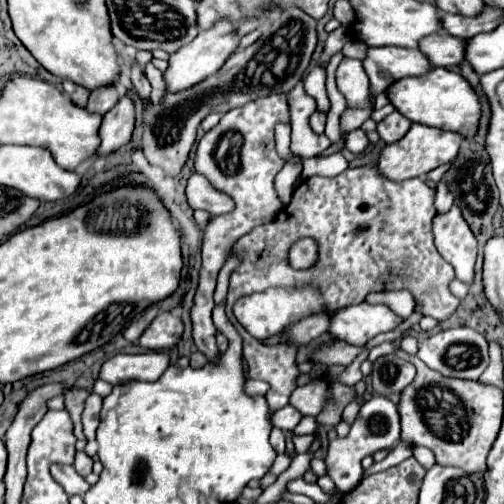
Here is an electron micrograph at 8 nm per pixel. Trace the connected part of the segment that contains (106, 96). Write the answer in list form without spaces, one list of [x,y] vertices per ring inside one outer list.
[[[106,86],[106,88],[92,90],[90,92],[90,98],[88,98],[86,110],[92,112],[92,114],[104,116],[108,110],[112,110],[112,106],[116,106],[118,98],[120,98],[120,94],[118,94],[118,88],[116,86]]]

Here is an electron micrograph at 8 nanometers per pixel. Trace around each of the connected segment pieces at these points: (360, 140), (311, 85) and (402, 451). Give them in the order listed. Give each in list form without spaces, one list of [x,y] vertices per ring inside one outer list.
[[[352,130],[352,132],[348,132],[346,136],[344,136],[344,148],[346,150],[350,150],[352,154],[362,154],[364,150],[366,150],[366,146],[368,146],[368,138],[366,138],[366,134],[364,134],[364,130]]]
[[[318,64],[314,70],[308,72],[304,78],[304,90],[308,96],[316,100],[316,110],[318,112],[328,112],[330,110],[330,100],[326,94],[326,66]]]
[[[400,442],[382,462],[374,462],[374,466],[372,468],[368,468],[368,470],[364,470],[364,476],[368,476],[368,474],[374,474],[374,472],[382,472],[382,470],[386,470],[386,468],[390,468],[390,466],[394,466],[394,464],[400,464],[400,462],[404,462],[406,458],[410,458],[412,456],[412,450],[410,450],[410,444],[406,444],[406,442]]]

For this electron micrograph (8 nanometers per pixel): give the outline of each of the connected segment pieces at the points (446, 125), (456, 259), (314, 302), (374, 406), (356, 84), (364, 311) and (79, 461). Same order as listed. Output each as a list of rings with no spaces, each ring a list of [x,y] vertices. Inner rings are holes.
[[[434,66],[432,70],[428,70],[428,74],[394,82],[392,86],[388,86],[386,94],[390,98],[390,104],[394,104],[394,108],[410,122],[418,122],[450,132],[460,132],[464,138],[476,134],[478,118],[480,118],[480,102],[474,90],[470,88],[470,84],[456,72]]]
[[[452,206],[450,212],[438,214],[434,218],[434,244],[440,256],[454,268],[456,278],[460,282],[472,284],[476,238],[456,206]]]
[[[308,286],[306,288],[270,288],[260,294],[244,296],[234,304],[234,316],[258,340],[266,340],[272,334],[278,334],[288,322],[306,318],[306,316],[320,312],[320,310],[322,310],[320,294],[312,288],[308,290]]]
[[[374,396],[360,406],[360,412],[358,412],[356,420],[352,422],[350,434],[330,442],[328,454],[326,454],[328,476],[334,480],[334,484],[340,490],[340,476],[342,478],[356,476],[356,462],[360,462],[364,456],[374,454],[376,450],[390,448],[398,442],[400,442],[400,416],[398,416],[396,404],[392,400],[388,400],[386,396]]]
[[[342,58],[335,72],[338,90],[344,94],[348,108],[374,108],[370,80],[360,60]]]
[[[356,304],[342,308],[330,322],[330,334],[354,346],[366,344],[370,338],[395,329],[403,319],[384,304]]]
[[[82,450],[82,452],[76,452],[76,460],[74,460],[74,468],[80,476],[88,476],[92,472],[92,458]]]

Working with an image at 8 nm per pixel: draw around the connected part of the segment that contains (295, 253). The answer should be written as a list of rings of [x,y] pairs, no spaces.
[[[304,238],[298,240],[292,248],[290,248],[290,266],[296,270],[308,268],[316,262],[316,242],[312,238]]]

